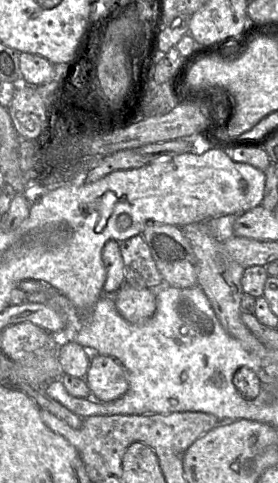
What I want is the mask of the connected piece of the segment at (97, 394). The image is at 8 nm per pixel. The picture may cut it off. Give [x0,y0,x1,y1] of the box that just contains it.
[85,354,128,402]

